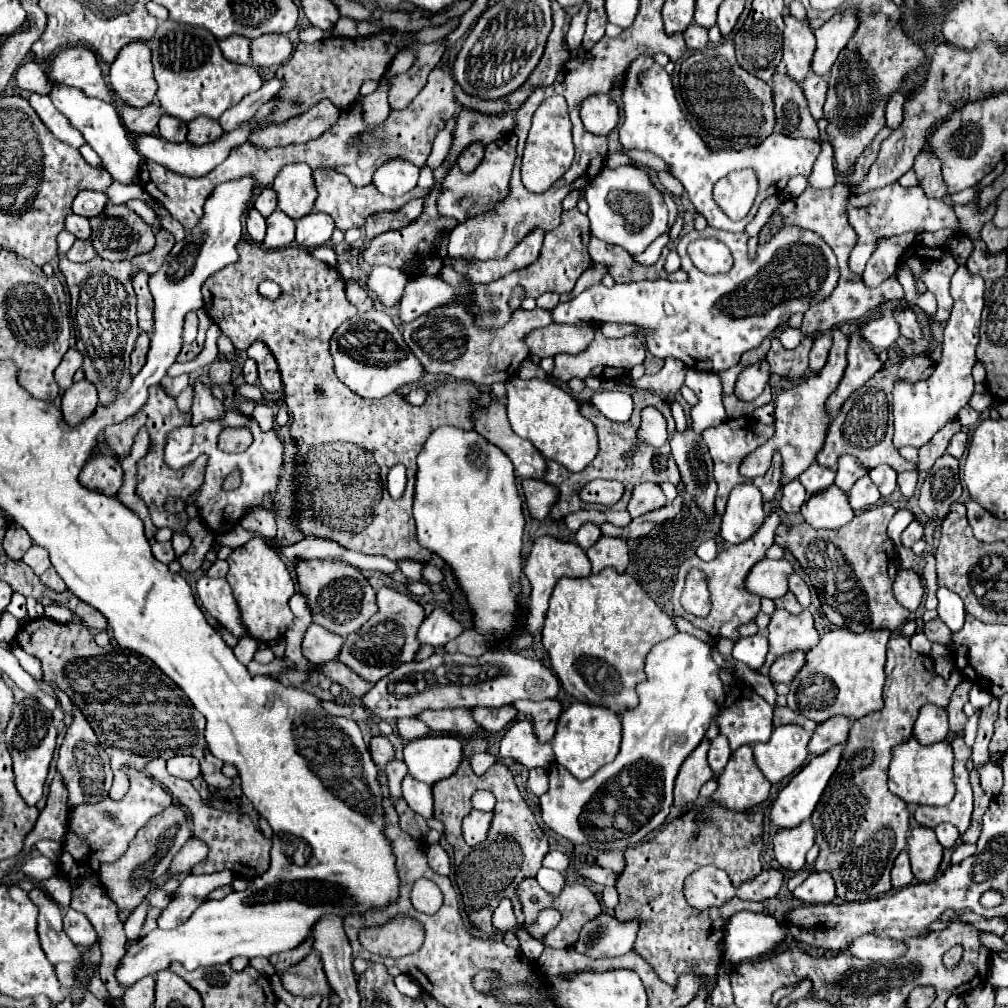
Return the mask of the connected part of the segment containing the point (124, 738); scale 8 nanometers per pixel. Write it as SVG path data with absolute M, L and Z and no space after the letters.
M48 618L30 620L20 626L16 640L22 650L42 662L46 682L56 682L72 700L80 698L78 708L92 722L102 748L112 760L114 784L108 794L112 800L120 800L128 792L128 778L120 772L124 764L142 770L152 758L168 760L176 754L192 754L200 762L210 758L208 766L214 772L204 774L204 780L214 788L228 788L232 784L232 778L226 778L218 770L218 760L210 756L204 740L204 716L152 660L112 644L98 646L90 628L84 628L82 622L56 624Z

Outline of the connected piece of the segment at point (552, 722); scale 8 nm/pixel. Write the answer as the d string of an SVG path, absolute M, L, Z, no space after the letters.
M552 698L552 700L540 700L540 702L532 702L532 700L516 700L512 704L518 714L522 716L532 716L534 722L534 734L538 738L538 742L550 742L556 730L556 720L560 718L562 712L562 704Z

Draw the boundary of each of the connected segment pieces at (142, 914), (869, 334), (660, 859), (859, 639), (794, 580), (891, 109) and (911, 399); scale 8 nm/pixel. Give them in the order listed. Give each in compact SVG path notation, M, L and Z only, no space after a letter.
M142 902L142 904L134 910L134 914L126 920L124 928L126 928L128 942L138 940L138 936L140 936L140 928L142 928L144 918L146 918L146 912L148 912L148 902Z
M882 316L878 320L868 322L862 328L862 336L866 336L868 344L872 344L878 350L886 350L890 348L898 336L900 336L900 324L896 322L894 316Z
M708 804L702 810L690 810L682 818L664 824L658 834L638 846L624 852L626 866L618 876L616 890L620 894L620 904L616 906L616 918L620 922L636 920L640 924L634 952L650 952L658 956L658 966L652 966L660 980L674 984L680 972L690 972L696 968L704 974L716 974L720 962L718 944L724 936L724 920L740 910L762 912L762 904L746 902L734 896L722 908L696 910L692 908L682 892L682 884L688 874L702 866L728 868L734 886L756 876L762 870L762 814L760 812L732 812Z
M850 630L826 632L820 642L808 650L808 664L790 682L788 706L814 722L824 722L830 716L846 716L858 720L882 708L882 688L886 682L886 644L888 630L868 630L862 634Z
M792 574L788 578L788 590L798 598L798 602L802 606L808 606L810 604L810 588L808 588L808 584L798 574Z
M896 92L896 96L891 96L886 106L886 124L892 129L896 129L902 124L902 118L904 118L904 94Z
M962 264L958 266L956 274L952 276L952 298L954 308L952 316L944 330L944 342L942 342L942 358L936 364L934 374L928 380L908 382L898 380L894 384L894 402L892 402L892 414L894 414L894 444L896 448L902 446L922 446L932 440L932 436L952 418L958 416L958 412L968 404L970 396L974 394L974 380L972 380L972 368L978 362L976 358L976 346L980 340L980 314L984 308L984 280L980 276L974 276L968 272L968 268Z

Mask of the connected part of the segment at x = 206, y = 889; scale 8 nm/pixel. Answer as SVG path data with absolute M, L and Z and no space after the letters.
M224 870L216 874L204 874L204 876L194 876L194 874L186 876L176 888L176 892L172 894L170 904L160 912L158 928L170 930L186 922L192 916L192 912L204 900L208 900L210 892L222 886L230 886L232 880L234 880L232 872L224 872Z

